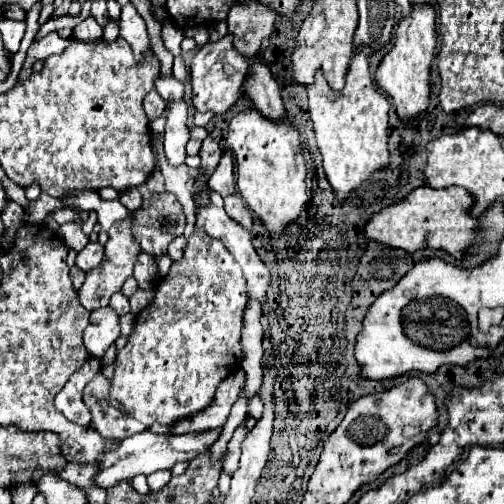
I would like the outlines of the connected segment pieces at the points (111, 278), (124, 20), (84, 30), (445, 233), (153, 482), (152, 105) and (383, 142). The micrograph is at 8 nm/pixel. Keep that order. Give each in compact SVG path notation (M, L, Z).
M120 220L116 222L110 230L108 230L108 242L104 246L104 258L102 264L92 268L90 272L86 272L86 280L82 284L82 288L78 290L78 300L86 310L94 310L94 308L102 308L108 306L108 300L114 292L118 292L124 284L124 280L132 274L136 256L140 254L138 242L134 240L134 236L130 236L130 222L128 220Z
M128 4L128 6L122 8L122 16L120 16L120 36L130 42L130 46L136 52L136 58L138 60L150 48L148 34L146 34L146 24L144 24L142 16L136 12L136 8L132 4Z
M88 16L74 28L74 38L76 40L96 40L102 38L104 28L94 20L94 16Z
M458 186L434 190L434 188L416 188L412 190L404 200L394 202L380 212L372 214L368 224L364 226L364 236L368 240L402 248L410 254L422 248L434 248L434 250L446 250L454 258L460 258L468 246L472 246L474 240L474 228L476 220L468 216L468 208L472 204L472 196Z
M158 470L158 472L152 472L150 476L148 476L148 486L150 486L150 490L160 490L168 480L170 480L170 470Z
M155 89L145 96L143 104L149 124L160 117L166 108L166 103Z
M358 48L350 60L346 84L340 92L334 92L322 70L316 72L314 84L306 86L310 98L310 118L314 122L316 142L324 160L324 170L328 182L332 184L336 198L344 200L352 190L356 190L374 170L386 168L388 160L388 98L374 86L368 70L368 54Z

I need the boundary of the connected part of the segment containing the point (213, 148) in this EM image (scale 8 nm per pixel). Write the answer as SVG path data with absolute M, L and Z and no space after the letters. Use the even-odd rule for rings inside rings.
M206 136L202 140L202 148L200 148L200 158L202 158L202 170L206 170L206 174L212 174L212 170L218 166L218 160L222 156L222 150L220 146L210 138Z

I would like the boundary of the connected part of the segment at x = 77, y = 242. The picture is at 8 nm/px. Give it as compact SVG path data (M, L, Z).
M70 222L70 224L62 224L58 230L58 238L72 250L80 252L86 244L88 244L88 236L82 232L80 224Z

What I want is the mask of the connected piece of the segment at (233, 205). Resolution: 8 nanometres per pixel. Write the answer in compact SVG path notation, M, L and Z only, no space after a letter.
M232 194L232 196L226 196L224 198L224 204L226 204L226 212L230 218L234 218L244 230L250 230L252 228L252 212L246 208L242 196L238 194Z

